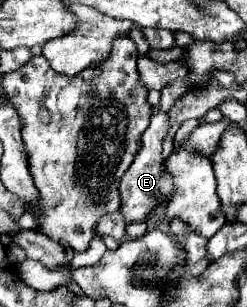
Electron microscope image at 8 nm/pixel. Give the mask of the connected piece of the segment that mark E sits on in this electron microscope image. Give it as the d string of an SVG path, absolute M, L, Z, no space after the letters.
M154 111L148 129L142 133L142 147L140 147L134 163L128 167L124 179L120 181L120 199L122 199L120 211L124 213L124 219L128 219L128 223L146 221L148 215L156 207L166 205L166 201L170 201L170 197L174 195L172 175L166 169L164 159L162 159L162 139L166 137L168 129L170 129L170 117L168 117L168 113Z

